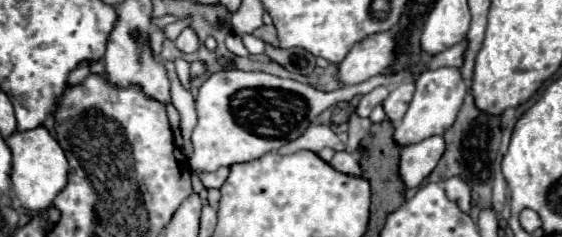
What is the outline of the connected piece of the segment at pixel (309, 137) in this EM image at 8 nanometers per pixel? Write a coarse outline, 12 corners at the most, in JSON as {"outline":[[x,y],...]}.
{"outline":[[311,123],[301,137],[279,149],[281,155],[323,147],[345,149],[327,125]]}

